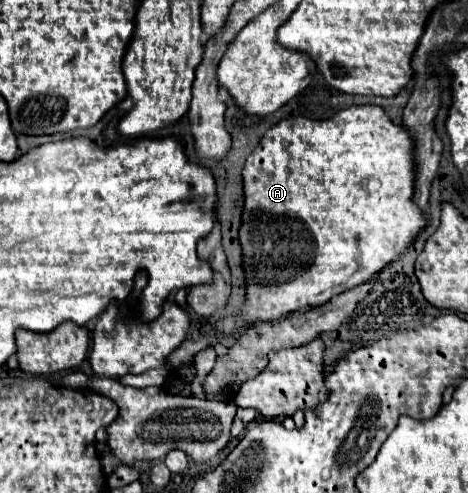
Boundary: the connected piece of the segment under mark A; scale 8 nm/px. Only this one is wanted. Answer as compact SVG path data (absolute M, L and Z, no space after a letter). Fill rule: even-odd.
M352 105L348 109L342 109L334 113L330 119L314 121L308 117L288 117L276 123L266 131L260 145L252 151L252 155L246 159L244 171L244 215L242 215L242 227L240 227L240 243L244 251L244 273L248 281L246 289L246 303L242 311L234 317L228 317L224 321L224 331L232 331L234 327L240 327L244 321L272 321L286 317L292 311L306 311L310 307L324 305L332 297L354 289L356 285L362 285L370 281L376 273L380 273L386 265L398 261L410 245L418 239L418 235L428 227L428 219L420 211L420 207L412 201L414 197L414 183L416 183L416 163L414 163L414 139L410 133L398 125L394 125L382 107L376 105Z

